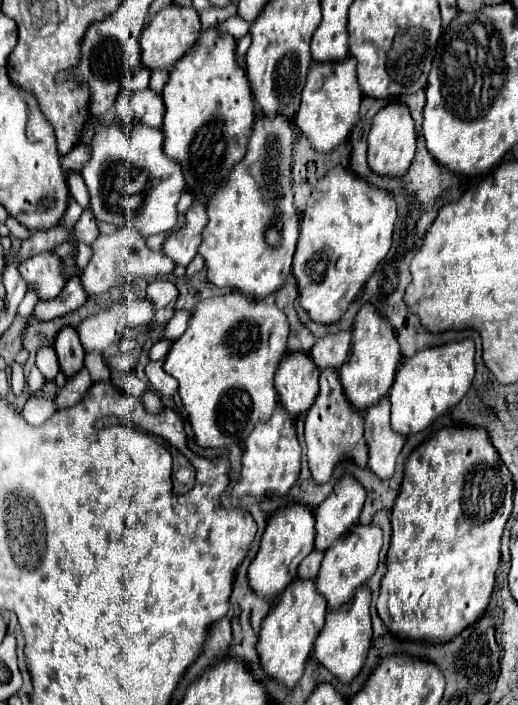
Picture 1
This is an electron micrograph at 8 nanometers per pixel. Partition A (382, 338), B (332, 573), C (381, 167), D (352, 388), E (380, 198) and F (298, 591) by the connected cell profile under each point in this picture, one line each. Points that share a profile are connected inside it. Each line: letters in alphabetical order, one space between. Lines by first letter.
A D
B
C
E
F

